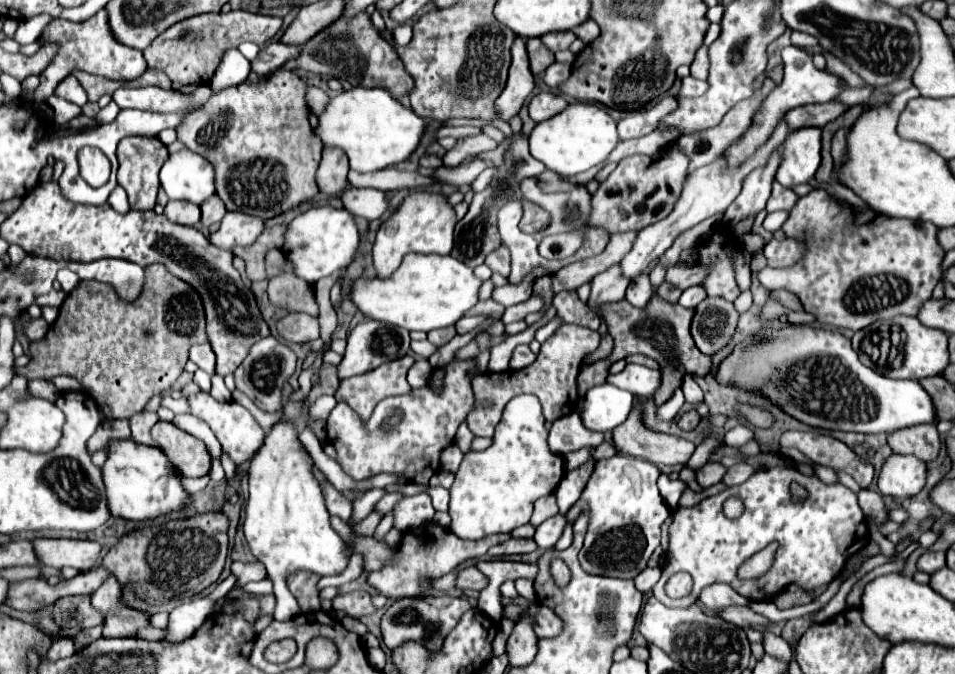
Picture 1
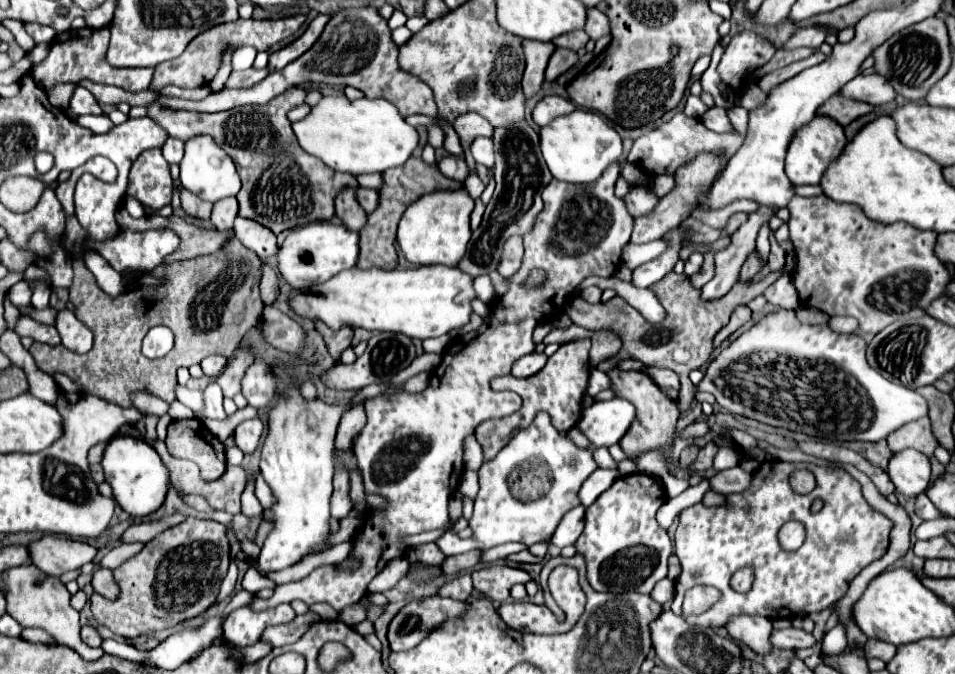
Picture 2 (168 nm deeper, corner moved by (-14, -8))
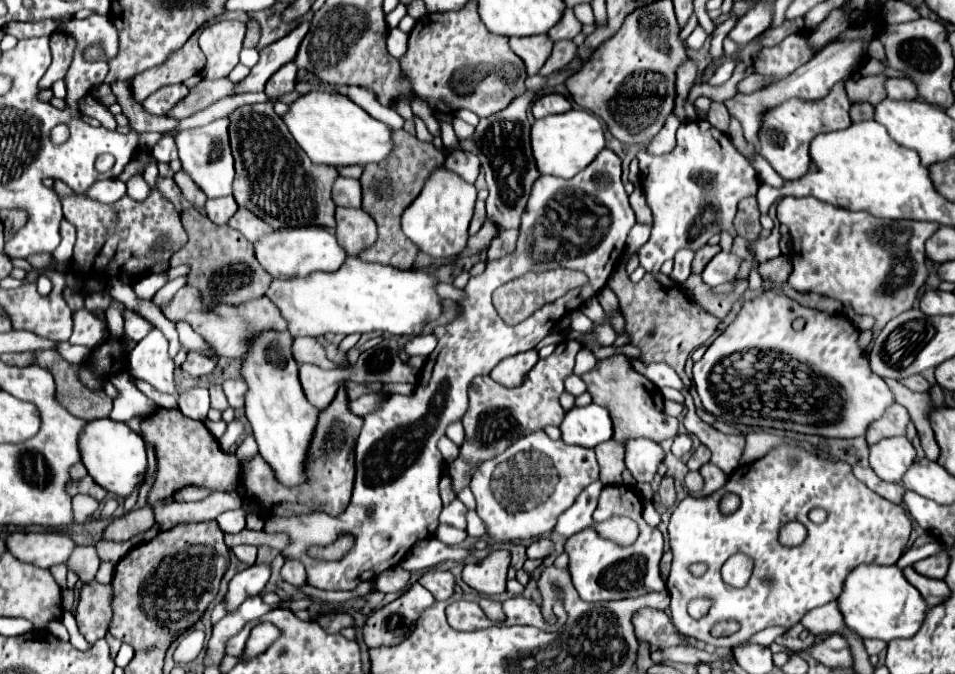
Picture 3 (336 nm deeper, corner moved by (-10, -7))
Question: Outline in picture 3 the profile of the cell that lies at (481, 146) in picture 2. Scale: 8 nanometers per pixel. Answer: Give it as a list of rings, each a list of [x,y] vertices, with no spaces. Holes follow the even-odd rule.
[[[454,118],[452,126],[454,126],[454,132],[456,132],[458,140],[468,140],[468,138],[472,138],[472,136],[474,136],[474,126],[470,126],[470,124],[462,122],[460,118]]]

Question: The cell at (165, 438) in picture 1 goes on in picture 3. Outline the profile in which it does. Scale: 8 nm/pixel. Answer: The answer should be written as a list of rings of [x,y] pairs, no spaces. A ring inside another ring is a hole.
[[[160,408],[152,418],[142,420],[142,438],[156,446],[158,476],[154,488],[148,494],[150,502],[170,498],[184,484],[210,486],[214,490],[236,490],[238,484],[238,460],[236,456],[224,454],[218,440],[208,432],[200,420],[184,416],[180,410]]]

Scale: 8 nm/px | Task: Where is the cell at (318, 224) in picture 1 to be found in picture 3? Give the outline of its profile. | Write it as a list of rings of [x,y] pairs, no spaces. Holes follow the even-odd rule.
[[[306,226],[306,228],[282,228],[268,236],[264,236],[260,242],[256,242],[256,258],[272,274],[274,278],[298,278],[308,276],[312,272],[336,272],[348,258],[346,250],[338,244],[336,236],[328,232],[322,226]]]

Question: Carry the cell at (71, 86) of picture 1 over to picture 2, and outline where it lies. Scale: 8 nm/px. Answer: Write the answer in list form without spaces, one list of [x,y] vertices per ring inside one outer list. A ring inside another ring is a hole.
[[[62,83],[62,85],[52,87],[52,89],[48,91],[48,101],[50,101],[54,107],[58,107],[58,109],[66,111],[66,109],[68,109],[70,95],[72,95],[74,87],[76,87],[74,83]]]

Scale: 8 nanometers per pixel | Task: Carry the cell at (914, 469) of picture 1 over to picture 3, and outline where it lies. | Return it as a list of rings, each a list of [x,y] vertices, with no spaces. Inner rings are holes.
[[[886,438],[870,446],[870,466],[886,482],[900,482],[916,460],[916,450],[908,438]]]

